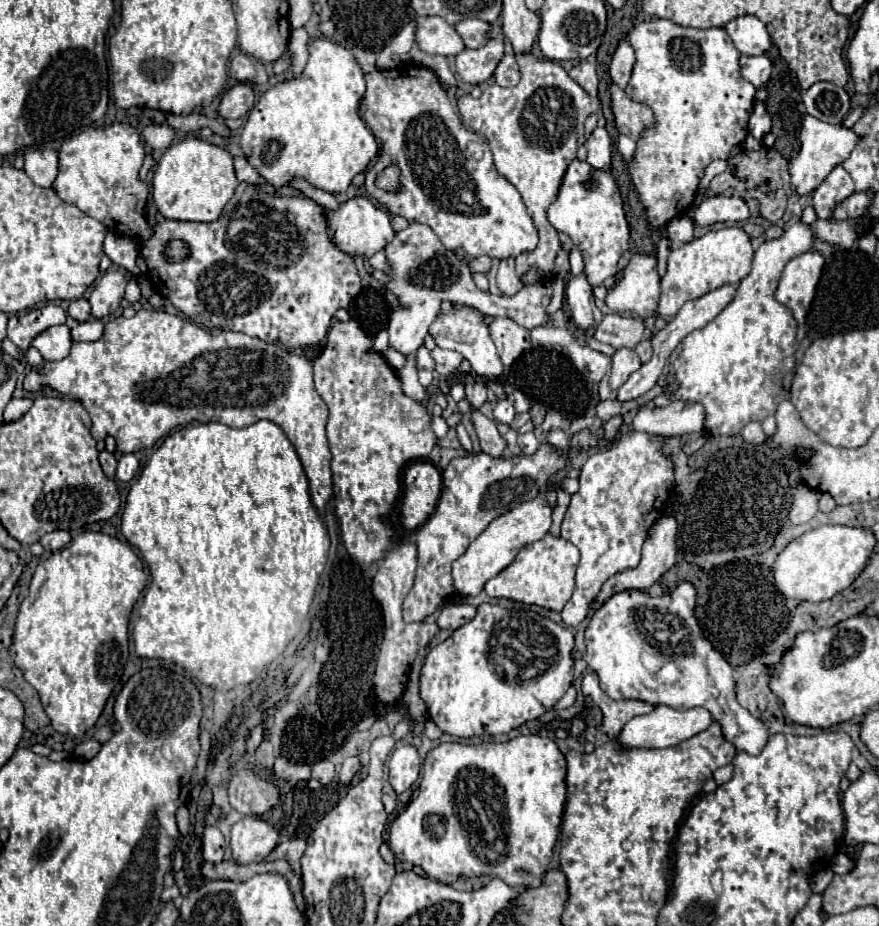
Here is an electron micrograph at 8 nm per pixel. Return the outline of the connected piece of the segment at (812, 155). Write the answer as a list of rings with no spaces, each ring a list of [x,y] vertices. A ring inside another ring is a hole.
[[[803,114],[803,124],[801,124],[799,140],[801,140],[801,150],[791,160],[789,174],[791,174],[791,188],[797,194],[801,194],[801,196],[813,194],[819,188],[819,184],[829,176],[829,172],[837,164],[841,164],[853,152],[853,148],[857,144],[857,136],[853,134],[853,130],[821,122],[817,118],[809,116],[809,114]]]

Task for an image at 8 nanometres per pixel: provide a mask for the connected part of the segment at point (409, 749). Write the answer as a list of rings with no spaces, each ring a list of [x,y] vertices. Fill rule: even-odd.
[[[403,744],[393,750],[389,760],[389,782],[397,794],[411,788],[419,776],[419,754],[411,744]]]

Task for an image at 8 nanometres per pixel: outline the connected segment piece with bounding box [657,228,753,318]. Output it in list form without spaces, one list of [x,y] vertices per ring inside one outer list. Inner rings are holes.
[[[723,228],[717,232],[711,230],[701,238],[677,246],[669,254],[667,272],[661,278],[661,298],[657,314],[673,318],[685,302],[701,298],[707,292],[713,292],[725,284],[741,282],[751,272],[751,260],[753,260],[753,248],[743,228]]]

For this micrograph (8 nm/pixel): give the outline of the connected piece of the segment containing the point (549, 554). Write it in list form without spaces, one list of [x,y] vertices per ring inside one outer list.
[[[547,534],[543,540],[525,546],[515,562],[485,584],[491,598],[509,598],[521,604],[535,604],[547,610],[561,612],[575,588],[575,570],[579,564],[579,550],[563,540]]]

